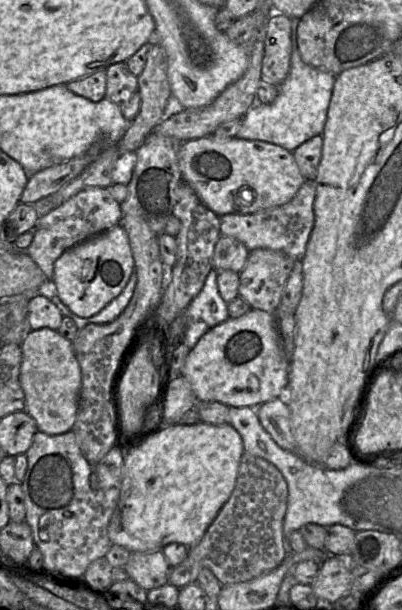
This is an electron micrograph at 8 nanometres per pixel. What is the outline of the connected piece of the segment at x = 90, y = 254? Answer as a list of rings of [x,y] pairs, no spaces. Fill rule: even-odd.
[[[118,224],[60,255],[54,263],[51,288],[72,313],[88,318],[100,312],[123,291],[133,271],[129,238]]]

